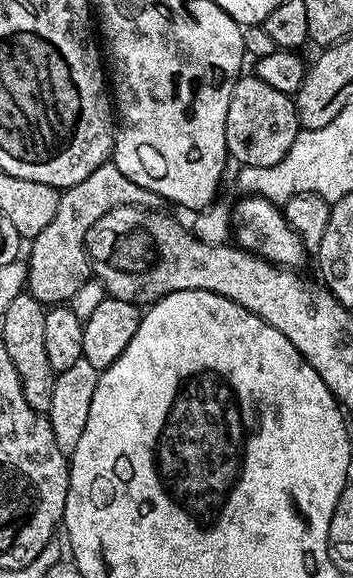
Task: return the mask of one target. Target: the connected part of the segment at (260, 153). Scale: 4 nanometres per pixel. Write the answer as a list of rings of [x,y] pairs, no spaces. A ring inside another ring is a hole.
[[[243,75],[236,81],[229,99],[229,115],[225,115],[225,143],[236,166],[273,167],[273,163],[281,163],[300,128],[294,100],[288,94],[261,83],[254,75]]]

